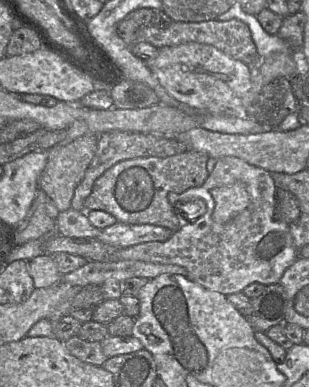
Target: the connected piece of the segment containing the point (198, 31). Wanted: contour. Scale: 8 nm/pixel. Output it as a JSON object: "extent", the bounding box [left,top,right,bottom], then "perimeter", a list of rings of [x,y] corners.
{"extent":[140,18,261,66],"perimeter":[[[235,18],[228,21],[219,21],[217,19],[203,22],[172,21],[169,26],[164,28],[159,28],[152,24],[141,26],[140,40],[148,42],[157,48],[174,46],[188,42],[209,44],[233,59],[242,61],[249,66],[257,66],[261,59],[258,56],[257,48],[252,39],[249,27],[244,22]]]}

